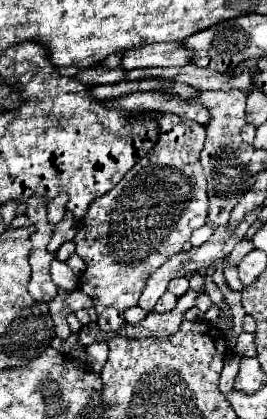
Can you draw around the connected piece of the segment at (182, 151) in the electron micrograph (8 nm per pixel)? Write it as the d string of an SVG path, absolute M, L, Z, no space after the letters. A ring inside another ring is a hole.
M157 114L157 122L161 132L159 142L111 192L93 200L75 236L75 252L87 264L87 270L79 278L79 290L93 296L95 310L99 314L97 324L105 332L121 330L121 324L125 324L123 312L137 304L137 296L141 296L141 288L145 286L149 272L155 272L169 256L181 252L183 244L191 238L191 232L201 228L207 220L207 180L203 178L203 168L199 164L199 154L205 144L205 126L177 114Z

